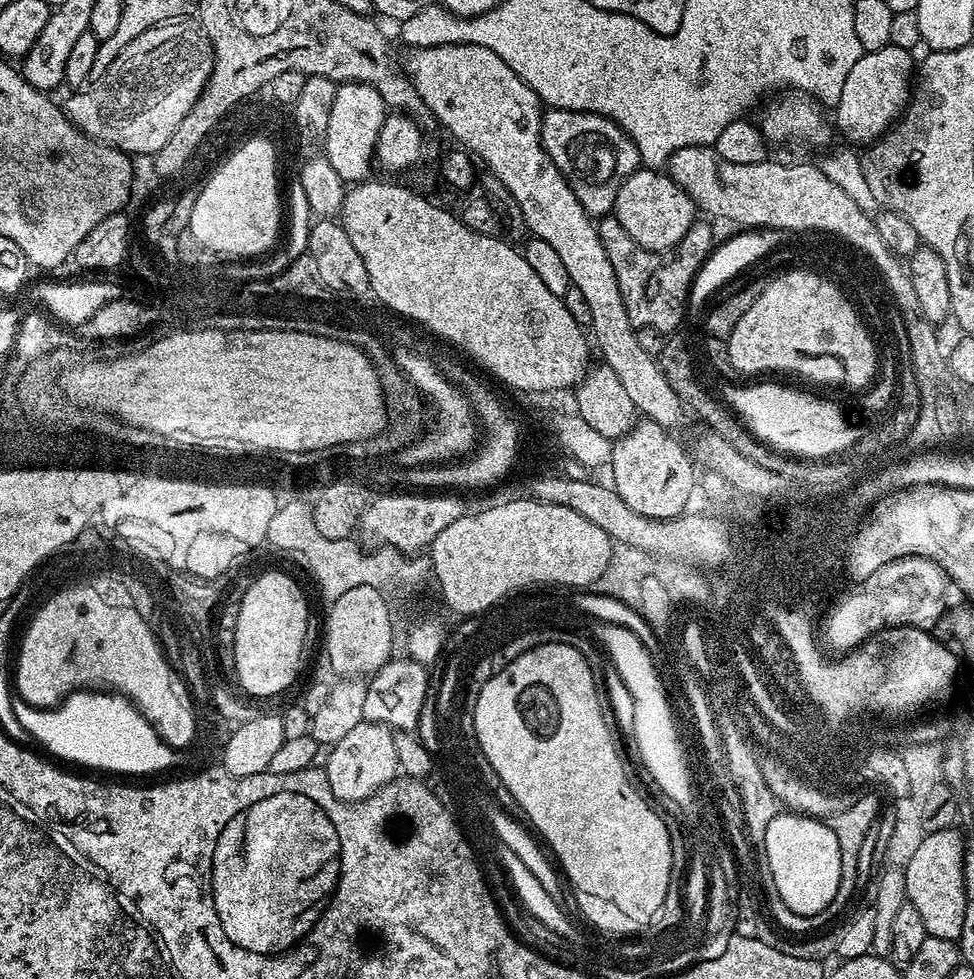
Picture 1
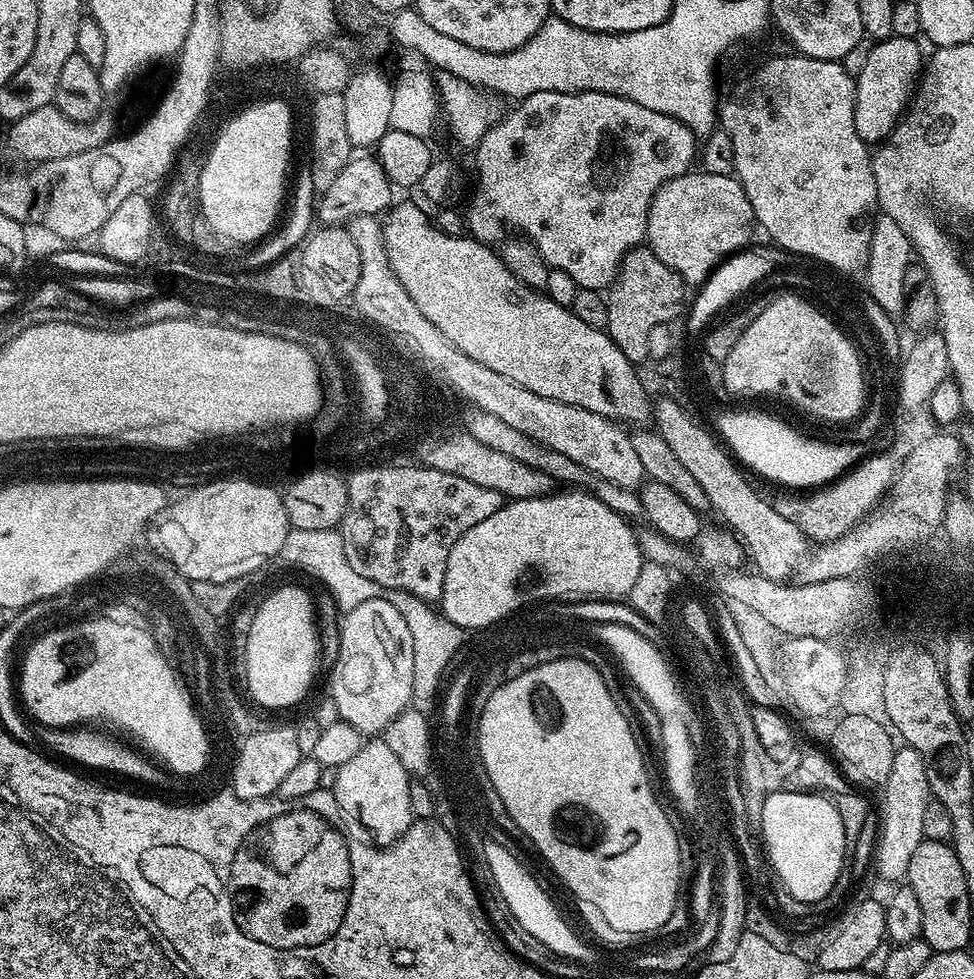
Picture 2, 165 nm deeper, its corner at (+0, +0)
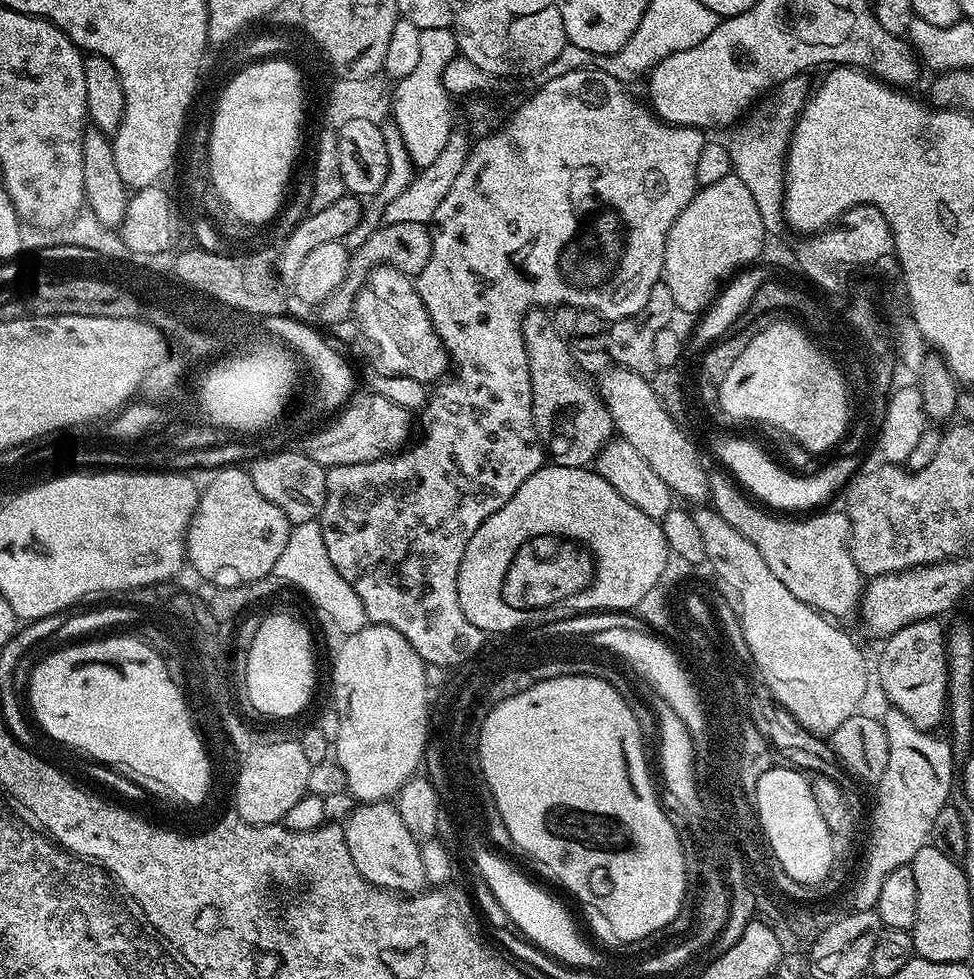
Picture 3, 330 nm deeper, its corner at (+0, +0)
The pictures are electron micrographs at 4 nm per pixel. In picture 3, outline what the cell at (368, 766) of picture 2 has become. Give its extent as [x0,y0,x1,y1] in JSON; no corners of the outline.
[343,802,425,894]

